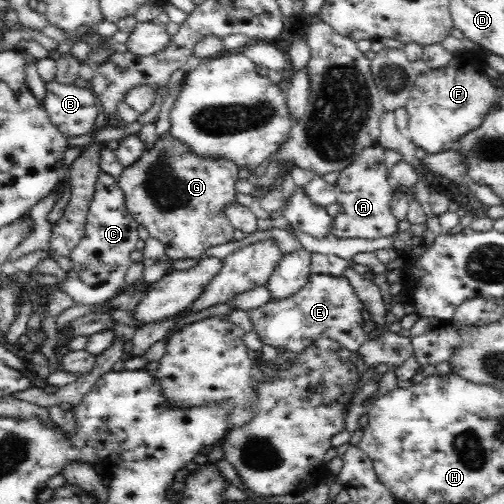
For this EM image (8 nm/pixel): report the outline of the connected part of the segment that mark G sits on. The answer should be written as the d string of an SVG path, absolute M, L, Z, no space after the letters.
M169 129L158 135L153 146L145 149L138 160L122 169L117 176L117 185L124 193L127 215L139 224L140 229L145 230L145 235L164 244L170 259L199 258L211 246L232 240L234 228L222 213L222 206L234 201L234 182L238 178L238 169L238 163L228 157L196 155L186 143L172 137Z

